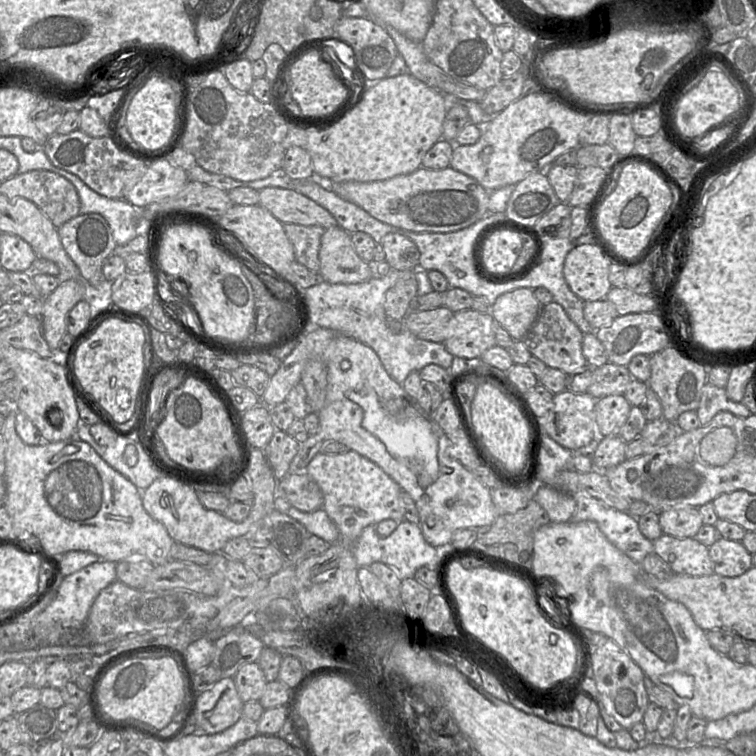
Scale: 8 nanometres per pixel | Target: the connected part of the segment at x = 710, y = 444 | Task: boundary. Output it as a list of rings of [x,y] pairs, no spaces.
[[[727,426],[718,427],[702,439],[700,456],[710,466],[723,466],[735,455],[736,446],[734,431]]]

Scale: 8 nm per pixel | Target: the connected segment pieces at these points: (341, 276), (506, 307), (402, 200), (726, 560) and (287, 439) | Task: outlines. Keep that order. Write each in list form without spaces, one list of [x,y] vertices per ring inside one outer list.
[[[339,226],[325,229],[319,249],[319,273],[325,282],[331,284],[357,284],[372,278],[369,263],[364,262],[355,252],[351,234]]]
[[[529,288],[500,295],[490,309],[493,319],[516,340],[523,340],[536,321],[541,304]]]
[[[450,166],[442,170],[420,167],[409,175],[382,181],[348,181],[327,185],[339,197],[361,207],[375,219],[412,232],[455,232],[475,224],[490,214],[490,192],[475,179]]]
[[[720,537],[708,550],[714,573],[720,576],[737,577],[753,566],[752,554],[741,541]]]
[[[276,430],[268,445],[263,449],[277,480],[284,478],[299,450],[300,443],[285,431]]]

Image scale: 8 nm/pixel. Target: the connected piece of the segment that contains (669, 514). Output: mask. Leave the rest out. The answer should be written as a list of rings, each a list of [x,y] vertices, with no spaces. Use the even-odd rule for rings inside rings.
[[[673,507],[659,513],[662,533],[678,538],[693,538],[704,525],[699,507]]]

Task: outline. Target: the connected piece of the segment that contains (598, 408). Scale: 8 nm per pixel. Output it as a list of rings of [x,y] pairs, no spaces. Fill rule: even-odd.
[[[624,395],[602,397],[595,404],[595,420],[598,436],[619,435],[628,419],[632,406]]]

